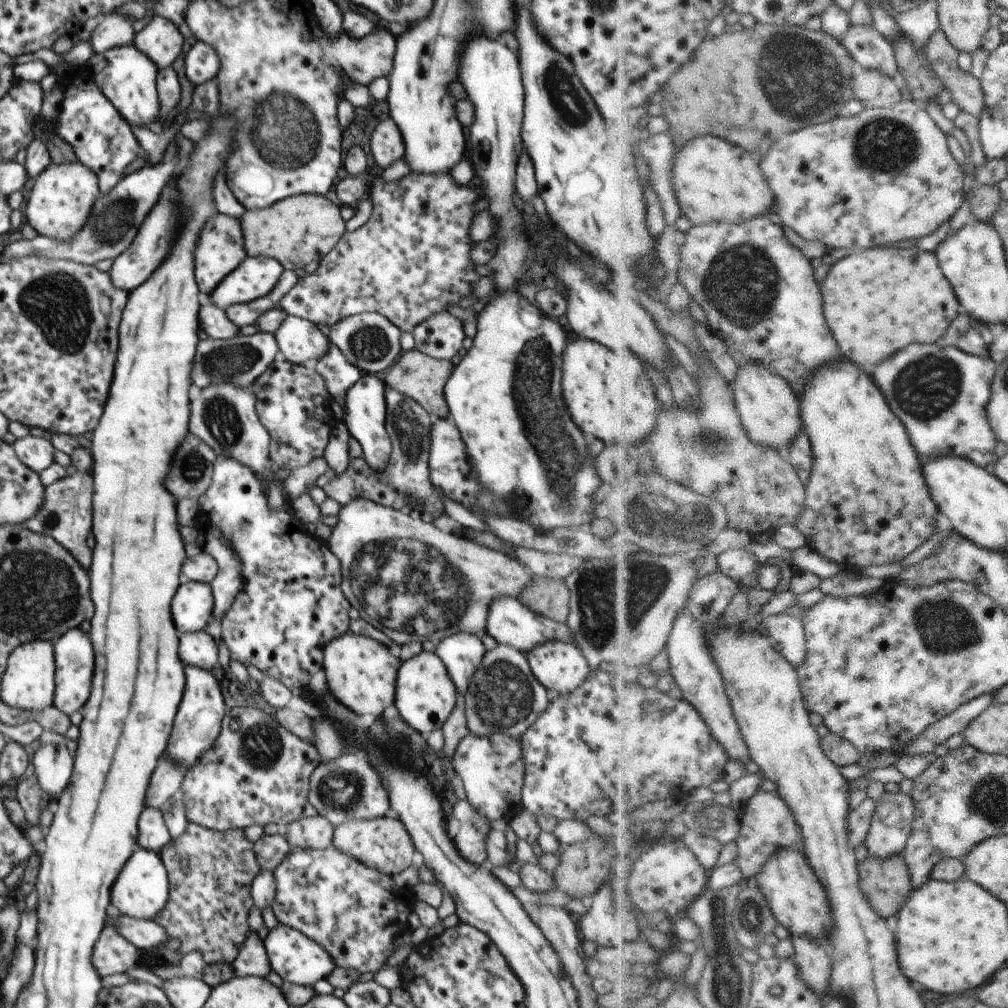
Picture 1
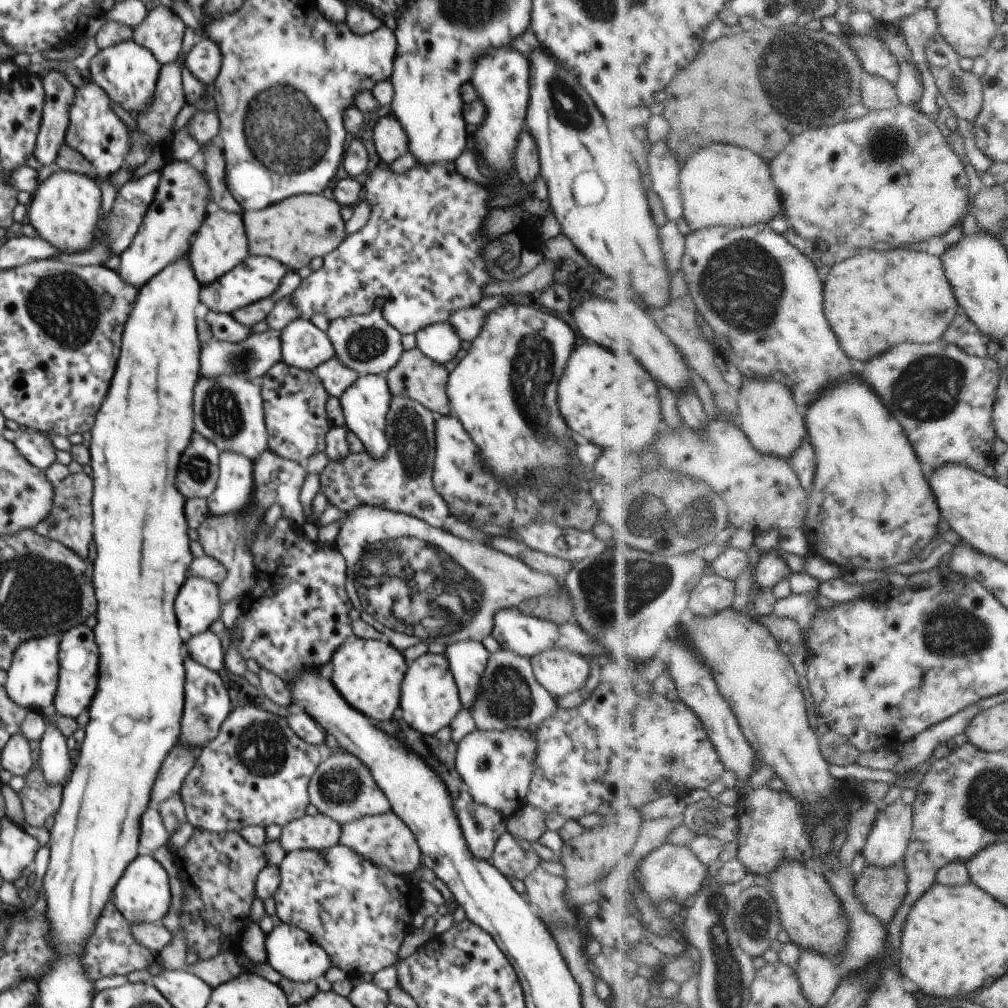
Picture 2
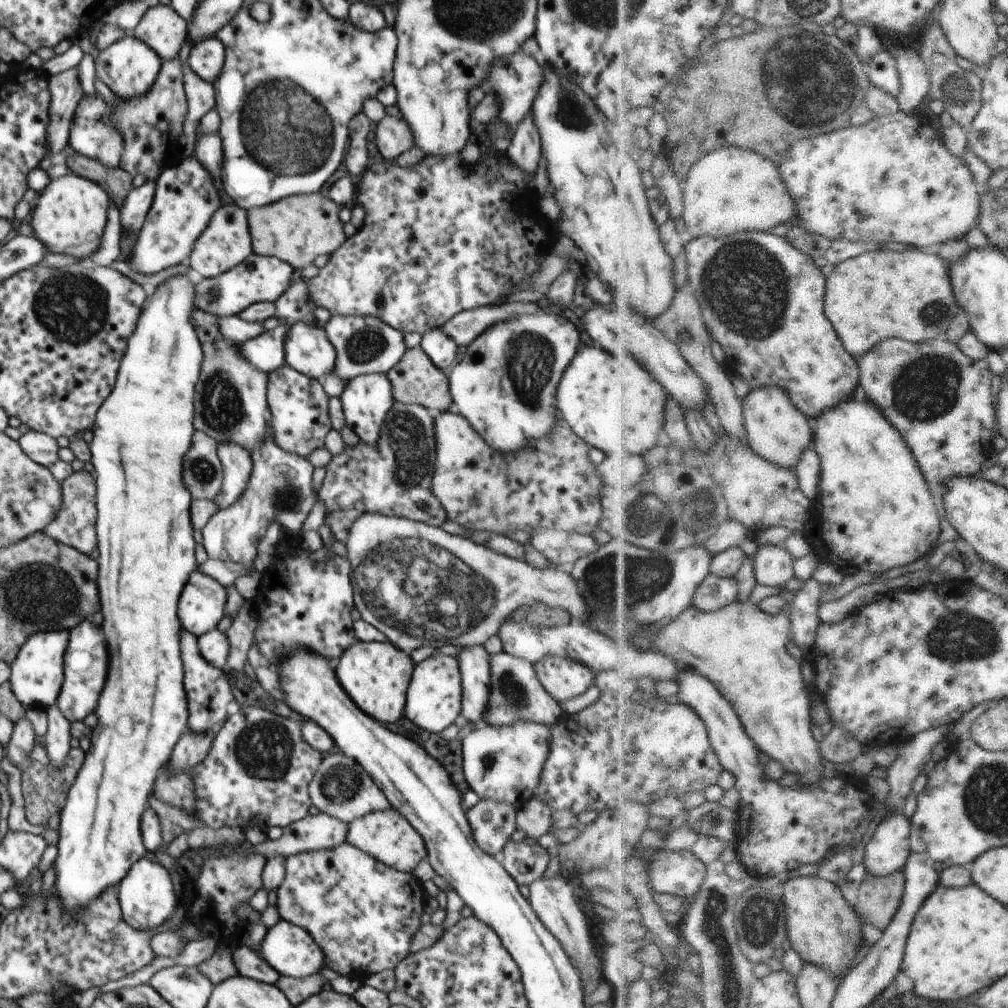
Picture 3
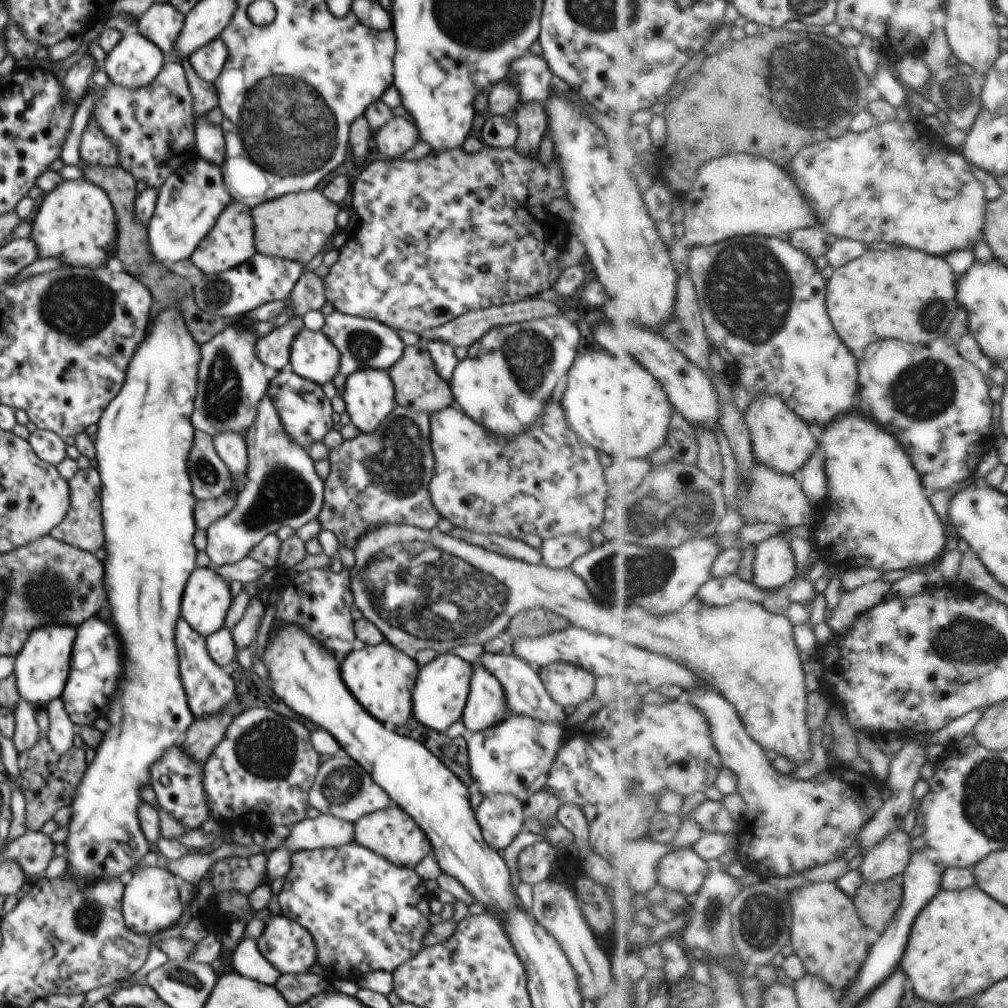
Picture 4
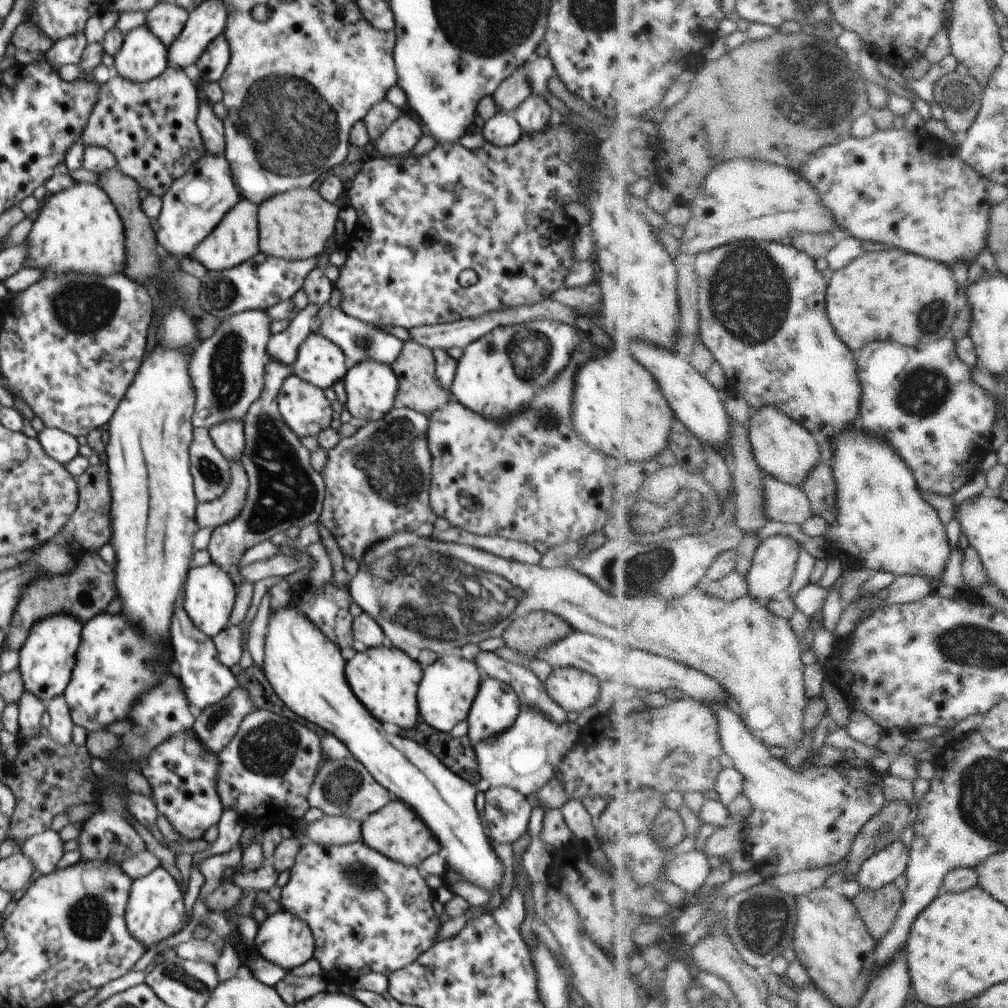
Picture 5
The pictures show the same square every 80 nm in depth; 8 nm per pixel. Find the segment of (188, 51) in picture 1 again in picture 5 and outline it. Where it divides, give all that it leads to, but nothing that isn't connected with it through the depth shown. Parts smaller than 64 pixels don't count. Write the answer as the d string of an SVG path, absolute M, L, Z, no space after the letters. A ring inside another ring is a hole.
M220 34L208 44L202 56L196 60L196 66L201 72L203 81L218 83L228 62L230 62L230 46L224 34Z

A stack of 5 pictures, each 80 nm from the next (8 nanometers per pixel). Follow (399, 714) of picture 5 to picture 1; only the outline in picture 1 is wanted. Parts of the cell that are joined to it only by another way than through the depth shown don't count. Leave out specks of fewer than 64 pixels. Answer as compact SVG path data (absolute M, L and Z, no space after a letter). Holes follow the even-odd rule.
M351 632L331 641L325 647L322 662L328 692L355 714L382 718L384 710L394 705L396 674L401 666L399 658L392 656L389 649L379 641Z

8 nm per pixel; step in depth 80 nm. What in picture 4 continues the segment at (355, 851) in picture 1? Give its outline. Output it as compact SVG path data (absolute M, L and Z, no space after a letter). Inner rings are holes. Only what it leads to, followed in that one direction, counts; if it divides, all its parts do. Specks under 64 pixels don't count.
M396 803L363 816L354 823L354 826L354 842L382 855L396 866L414 869L425 856L432 854L432 843L429 842L424 831Z

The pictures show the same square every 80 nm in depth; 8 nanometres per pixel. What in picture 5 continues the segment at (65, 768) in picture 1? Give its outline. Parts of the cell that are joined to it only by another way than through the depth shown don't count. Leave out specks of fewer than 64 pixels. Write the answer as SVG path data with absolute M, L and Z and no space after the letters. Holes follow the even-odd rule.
M64 695L52 698L47 705L46 713L50 716L50 726L48 726L50 738L60 746L71 744L72 732L76 725L72 722L70 708L64 700Z

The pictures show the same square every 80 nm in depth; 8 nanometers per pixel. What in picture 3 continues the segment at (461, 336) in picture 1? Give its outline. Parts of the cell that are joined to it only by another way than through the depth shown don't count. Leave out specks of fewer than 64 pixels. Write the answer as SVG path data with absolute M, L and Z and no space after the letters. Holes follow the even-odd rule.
M432 328L422 334L420 348L426 352L433 364L440 369L456 364L458 344L442 333L441 328Z

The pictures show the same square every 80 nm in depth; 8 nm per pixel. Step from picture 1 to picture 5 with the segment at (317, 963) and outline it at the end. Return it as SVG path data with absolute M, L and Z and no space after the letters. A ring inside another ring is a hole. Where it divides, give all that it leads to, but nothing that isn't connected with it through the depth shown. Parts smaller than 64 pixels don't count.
M281 910L261 920L255 946L265 960L284 968L286 972L291 972L294 968L300 968L302 964L306 964L313 958L315 941L308 924L300 920L298 916L293 916L290 912Z

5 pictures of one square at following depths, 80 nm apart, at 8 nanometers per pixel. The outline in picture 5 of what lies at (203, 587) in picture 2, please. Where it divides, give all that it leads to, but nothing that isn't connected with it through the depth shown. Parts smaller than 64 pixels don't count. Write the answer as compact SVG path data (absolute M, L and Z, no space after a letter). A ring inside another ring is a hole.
M210 563L207 566L192 566L184 584L183 608L192 624L212 639L229 625L230 614L236 599L236 586L226 567Z

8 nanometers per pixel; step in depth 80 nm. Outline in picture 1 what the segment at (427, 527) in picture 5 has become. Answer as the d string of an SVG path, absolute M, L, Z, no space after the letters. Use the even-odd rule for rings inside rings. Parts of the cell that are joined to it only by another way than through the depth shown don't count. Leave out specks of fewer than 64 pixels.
M385 388L385 398L385 428L392 446L386 468L376 471L363 457L351 458L343 474L338 475L328 468L315 481L316 486L324 490L327 498L334 499L342 507L355 499L364 498L392 509L411 511L426 520L434 521L445 514L444 502L429 480L429 451L434 418L416 400L396 390Z

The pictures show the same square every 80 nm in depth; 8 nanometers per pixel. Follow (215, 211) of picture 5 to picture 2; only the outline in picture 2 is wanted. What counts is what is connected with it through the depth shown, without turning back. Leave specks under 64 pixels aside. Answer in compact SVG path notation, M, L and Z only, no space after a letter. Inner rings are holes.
M171 159L160 170L162 178L157 188L156 196L148 211L136 236L133 238L130 247L120 255L120 267L116 274L130 286L140 289L148 283L158 272L162 272L168 264L176 263L178 258L188 255L193 237L197 234L200 226L207 216L208 204L210 204L210 188L205 176L198 172L190 162L180 162Z

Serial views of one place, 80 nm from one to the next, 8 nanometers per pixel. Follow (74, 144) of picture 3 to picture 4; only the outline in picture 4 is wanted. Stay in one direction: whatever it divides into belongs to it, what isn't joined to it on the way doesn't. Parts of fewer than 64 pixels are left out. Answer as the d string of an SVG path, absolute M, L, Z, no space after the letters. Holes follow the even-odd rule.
M93 116L84 129L80 144L81 164L112 168L119 165L117 148L93 121Z

